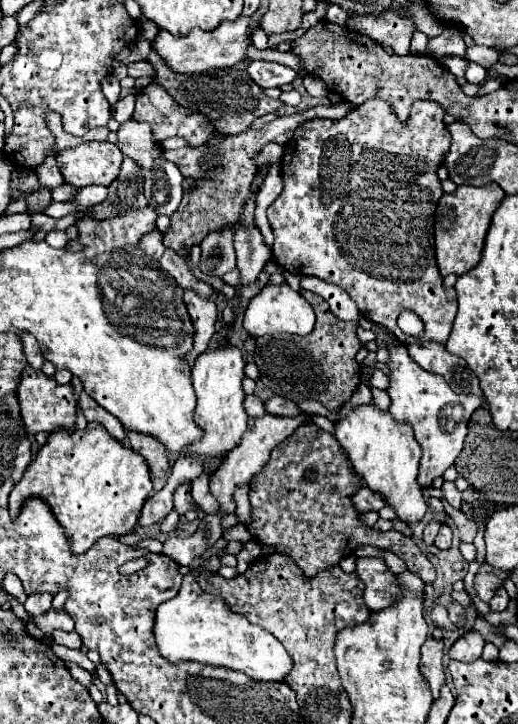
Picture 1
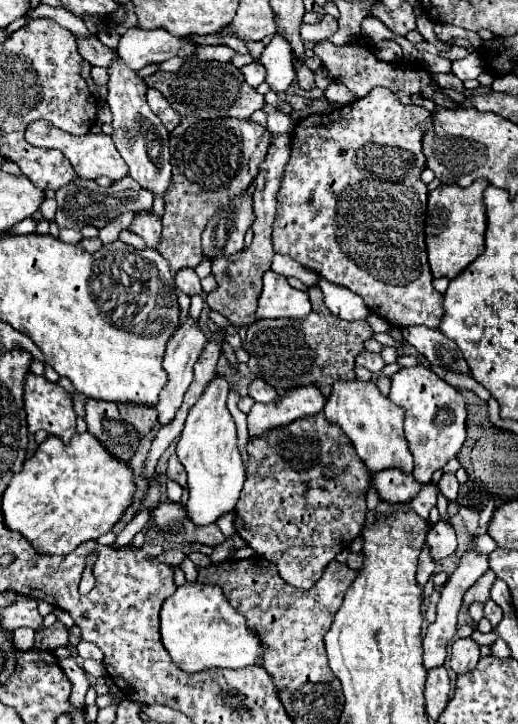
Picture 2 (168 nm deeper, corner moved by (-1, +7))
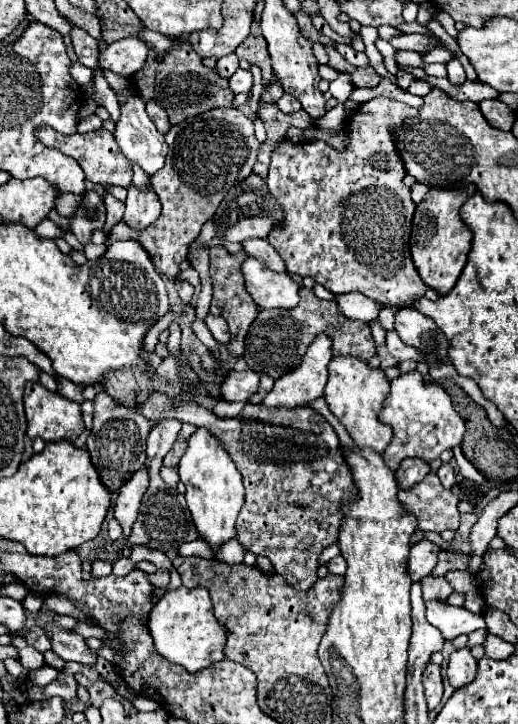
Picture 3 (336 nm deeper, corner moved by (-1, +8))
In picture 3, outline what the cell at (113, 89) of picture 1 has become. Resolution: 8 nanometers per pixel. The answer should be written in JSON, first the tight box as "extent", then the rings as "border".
{"extent":[72,63,92,86],"border":[[[74,63],[72,65],[72,75],[76,77],[78,83],[81,83],[81,86],[84,86],[89,83],[88,78],[92,78],[92,70],[80,63]]]}

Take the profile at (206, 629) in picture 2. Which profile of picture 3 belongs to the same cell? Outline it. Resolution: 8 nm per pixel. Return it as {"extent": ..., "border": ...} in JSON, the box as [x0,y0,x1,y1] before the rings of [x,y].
{"extent":[148,585,226,673],"border":[[[182,585],[174,591],[166,591],[164,597],[150,611],[148,623],[156,651],[168,661],[182,665],[190,673],[196,673],[204,667],[214,665],[216,661],[226,659],[226,627],[222,627],[222,623],[218,623],[218,619],[214,617],[210,593],[204,587],[188,589]]]}

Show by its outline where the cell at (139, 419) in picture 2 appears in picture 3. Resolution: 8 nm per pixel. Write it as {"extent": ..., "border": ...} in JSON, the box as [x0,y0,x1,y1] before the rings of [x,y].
{"extent":[102,369,138,409],"border":[[[122,369],[120,373],[114,371],[112,375],[106,377],[102,387],[106,393],[110,393],[110,397],[118,405],[122,405],[126,409],[136,409],[136,405],[138,405],[138,383],[136,383],[136,377],[130,369]]]}

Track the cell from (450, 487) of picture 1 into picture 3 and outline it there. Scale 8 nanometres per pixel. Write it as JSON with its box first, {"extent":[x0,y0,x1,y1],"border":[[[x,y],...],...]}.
{"extent":[436,463,454,489],"border":[[[444,463],[444,465],[436,471],[436,475],[440,477],[440,481],[442,481],[442,485],[444,485],[446,489],[450,489],[450,487],[454,485],[454,469],[452,469],[452,465]]]}

